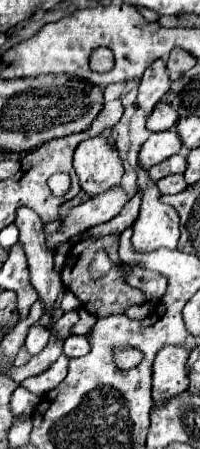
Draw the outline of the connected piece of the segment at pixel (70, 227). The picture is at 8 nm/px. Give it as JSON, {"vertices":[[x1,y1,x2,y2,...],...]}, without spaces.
{"vertices":[[122,185,110,187,110,191,104,191,102,195,96,195,94,199,88,199,74,207,66,217,64,217,64,229,62,233,56,233,54,237,48,239,48,247,54,247,62,241,68,241,74,233,90,229,98,223,106,223,112,217,116,217,122,207,130,201,130,195]]}

